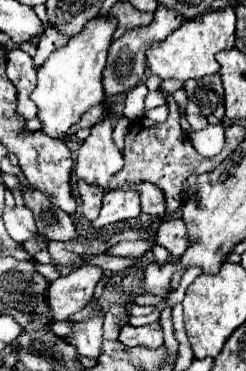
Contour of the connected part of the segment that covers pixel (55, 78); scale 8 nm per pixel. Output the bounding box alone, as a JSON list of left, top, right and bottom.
[31,16,117,140]

